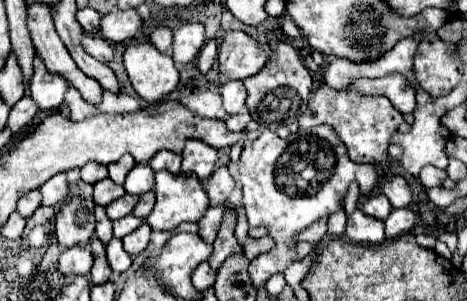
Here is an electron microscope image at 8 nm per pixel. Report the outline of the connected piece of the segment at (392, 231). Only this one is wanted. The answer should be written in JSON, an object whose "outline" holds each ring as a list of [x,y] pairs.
{"outline":[[[392,209],[392,213],[384,221],[386,223],[386,237],[394,239],[394,237],[406,233],[408,229],[412,229],[414,221],[416,221],[416,215],[410,209]]]}

